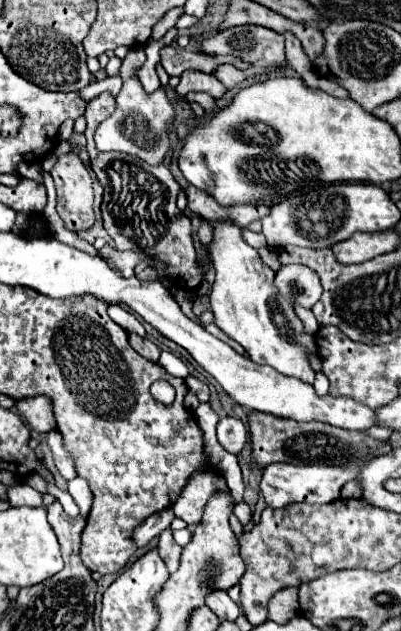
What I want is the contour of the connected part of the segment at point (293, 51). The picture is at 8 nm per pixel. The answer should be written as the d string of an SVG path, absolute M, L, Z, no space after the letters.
M285 31L285 51L287 51L287 63L303 77L303 81L311 87L319 87L323 89L325 93L331 93L335 97L349 97L345 89L337 87L337 83L329 81L329 79L323 79L323 77L313 77L313 69L309 67L309 61L307 61L307 55L303 53L301 45L299 45L299 39L291 33L291 31Z

